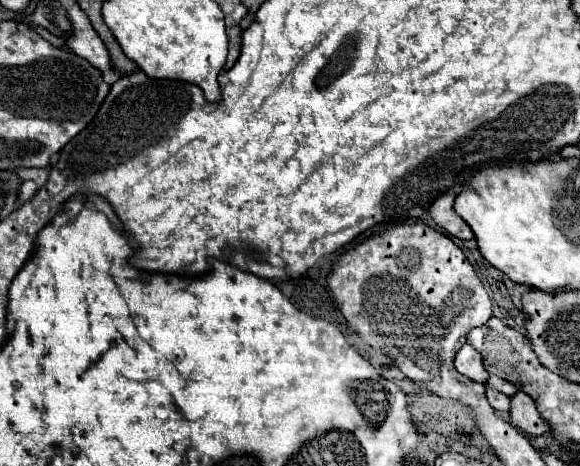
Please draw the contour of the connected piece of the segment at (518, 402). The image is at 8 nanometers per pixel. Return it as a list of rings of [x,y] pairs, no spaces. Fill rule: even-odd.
[[[522,391],[512,397],[510,419],[516,427],[520,427],[528,435],[542,435],[542,433],[550,431],[550,425],[546,421],[542,421],[534,399]]]

